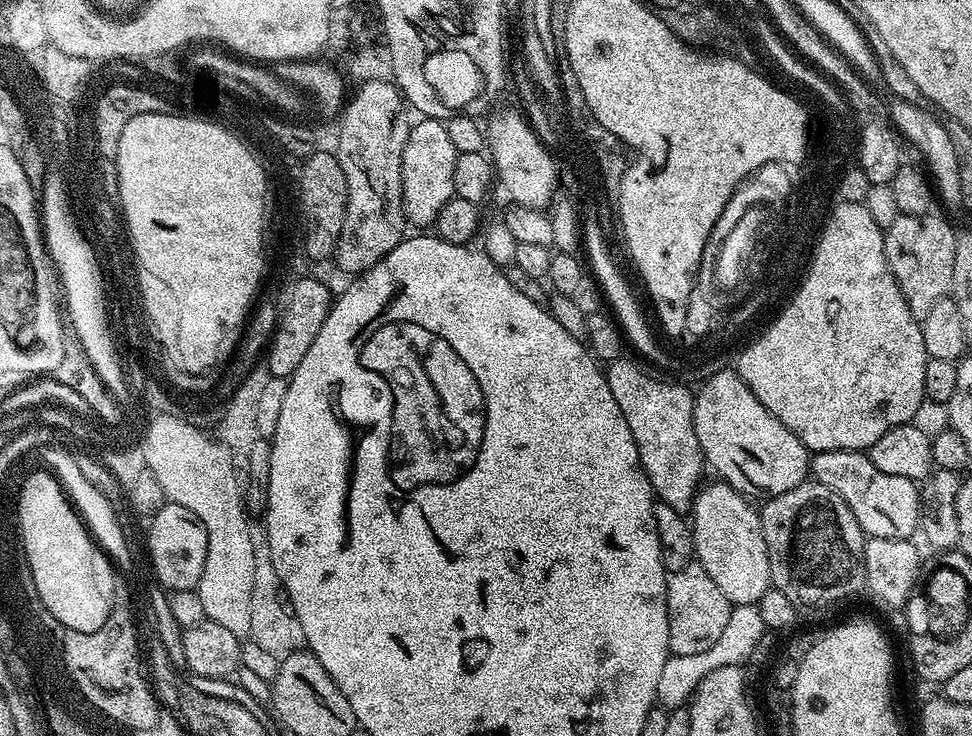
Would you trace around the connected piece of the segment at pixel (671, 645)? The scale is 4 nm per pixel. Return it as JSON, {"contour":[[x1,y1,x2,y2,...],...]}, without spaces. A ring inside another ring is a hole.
{"contour":[[699,562,687,564,682,570,668,576,666,606,668,650,671,655,699,654,710,650,714,642,721,637,734,607,726,598,726,594,718,590,718,585,710,579,710,574,706,574]]}

